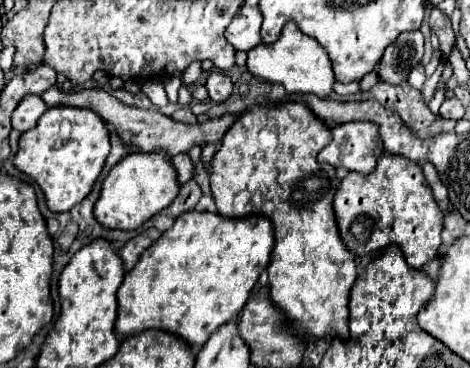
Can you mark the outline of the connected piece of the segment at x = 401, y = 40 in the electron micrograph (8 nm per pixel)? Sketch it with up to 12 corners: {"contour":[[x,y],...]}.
{"contour":[[420,31],[398,35],[378,67],[386,83],[402,83],[422,59]]}

